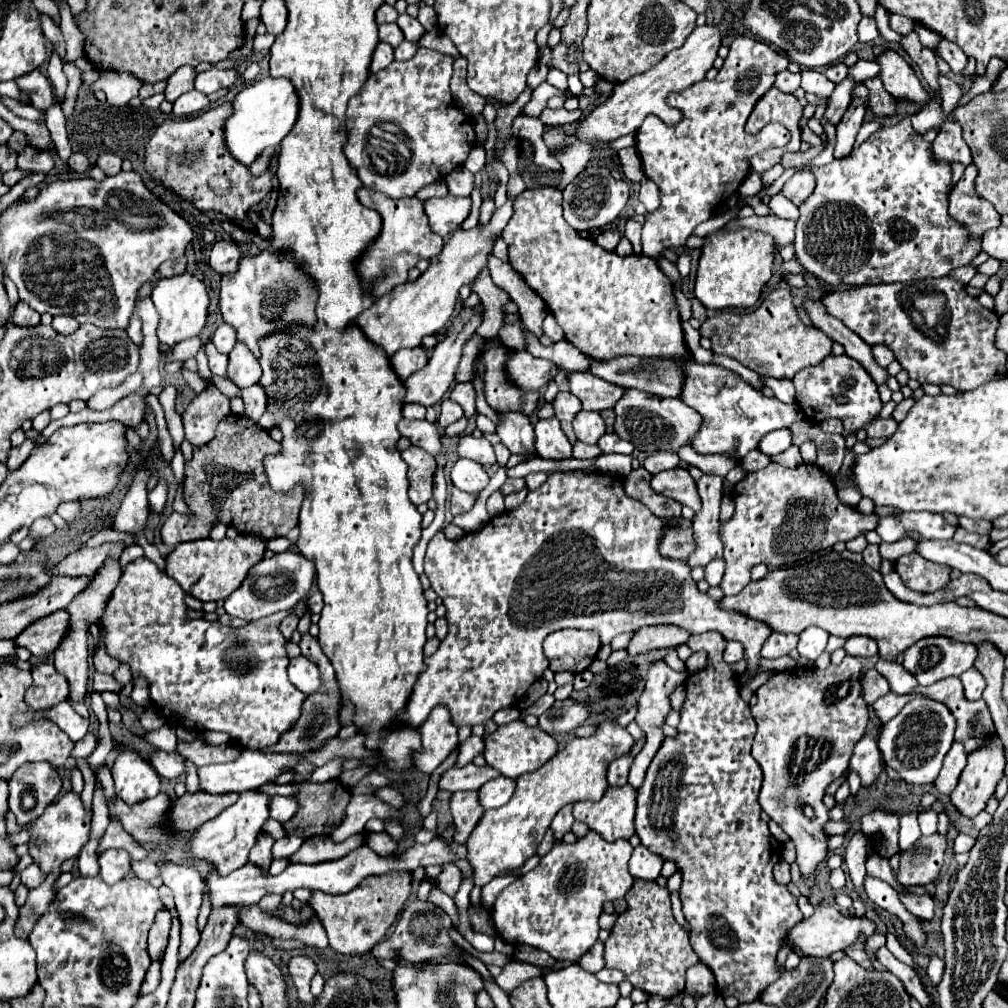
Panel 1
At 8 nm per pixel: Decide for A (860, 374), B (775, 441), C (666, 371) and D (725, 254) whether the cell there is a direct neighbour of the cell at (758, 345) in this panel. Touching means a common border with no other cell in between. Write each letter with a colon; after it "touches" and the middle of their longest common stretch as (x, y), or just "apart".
A: touches (811, 365)
B: apart
C: apart
D: touches (734, 310)

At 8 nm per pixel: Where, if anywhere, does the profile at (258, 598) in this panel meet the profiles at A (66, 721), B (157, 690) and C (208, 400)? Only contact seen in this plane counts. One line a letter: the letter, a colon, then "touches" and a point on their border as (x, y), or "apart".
A: apart
B: touches (259, 617)
C: apart

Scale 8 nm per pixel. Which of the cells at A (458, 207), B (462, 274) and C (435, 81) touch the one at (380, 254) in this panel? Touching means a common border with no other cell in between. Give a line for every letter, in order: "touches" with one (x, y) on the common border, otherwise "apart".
A: touches (429, 223)
B: touches (392, 289)
C: touches (387, 194)

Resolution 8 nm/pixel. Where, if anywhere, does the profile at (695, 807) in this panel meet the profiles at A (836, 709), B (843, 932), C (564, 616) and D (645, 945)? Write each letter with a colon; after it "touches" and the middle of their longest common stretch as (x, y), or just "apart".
A: touches (755, 759)
B: touches (791, 929)
C: touches (710, 630)
D: touches (691, 945)

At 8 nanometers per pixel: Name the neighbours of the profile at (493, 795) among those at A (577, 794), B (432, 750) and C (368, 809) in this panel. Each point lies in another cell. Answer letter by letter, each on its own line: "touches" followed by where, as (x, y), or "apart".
A: touches (504, 803)
B: apart
C: apart

